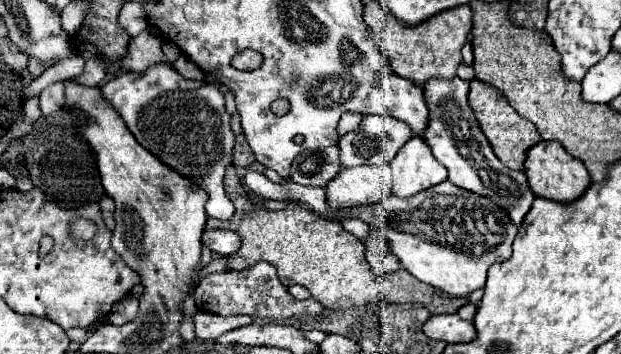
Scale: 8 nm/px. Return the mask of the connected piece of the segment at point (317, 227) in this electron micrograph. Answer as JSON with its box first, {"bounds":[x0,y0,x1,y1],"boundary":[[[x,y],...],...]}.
{"bounds":[218,200,376,308],"boundary":[[[240,200],[234,216],[226,222],[218,220],[218,228],[232,230],[242,240],[238,252],[228,256],[230,270],[244,270],[256,262],[266,260],[272,266],[276,266],[278,278],[286,288],[294,284],[308,288],[310,294],[324,304],[324,308],[352,308],[352,306],[364,306],[368,302],[376,302],[376,280],[370,280],[370,276],[376,274],[368,268],[368,262],[364,260],[364,246],[354,234],[346,232],[338,220],[320,218],[318,214],[304,210],[298,204],[286,204],[282,210],[268,210],[262,204]]]}

